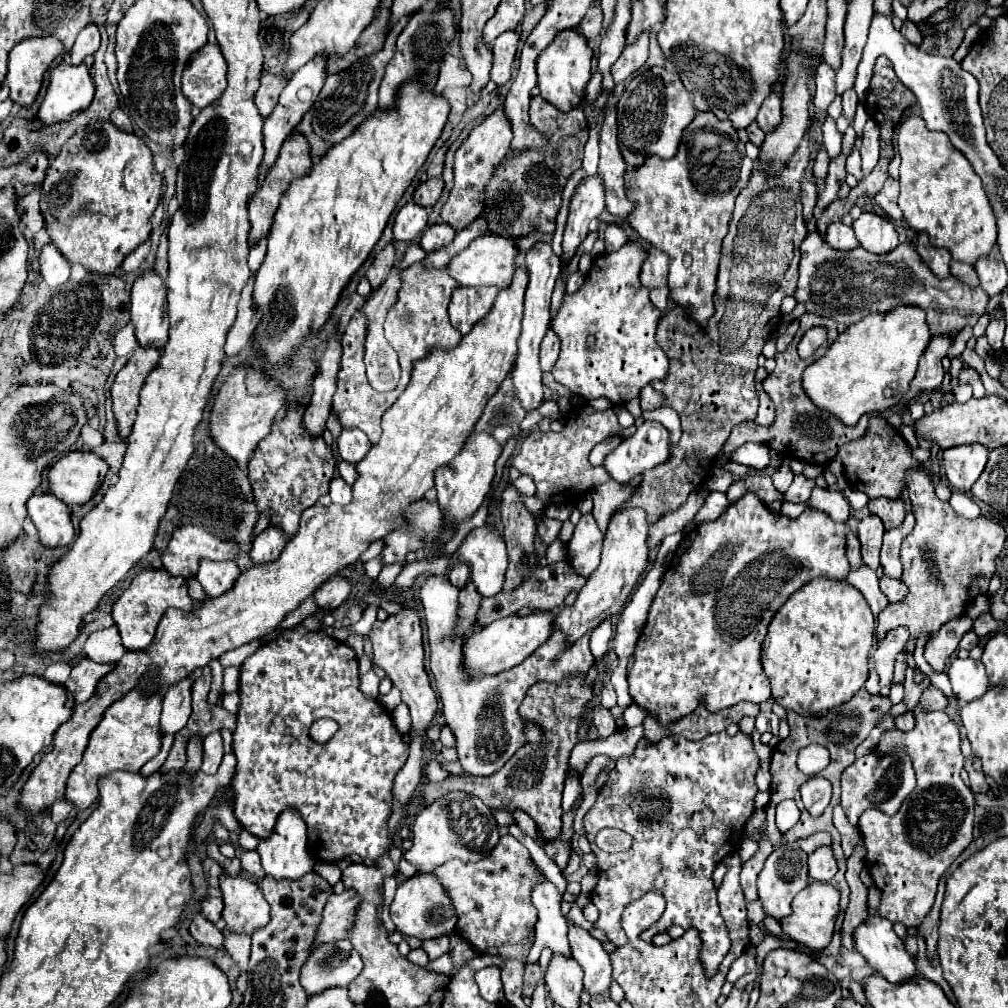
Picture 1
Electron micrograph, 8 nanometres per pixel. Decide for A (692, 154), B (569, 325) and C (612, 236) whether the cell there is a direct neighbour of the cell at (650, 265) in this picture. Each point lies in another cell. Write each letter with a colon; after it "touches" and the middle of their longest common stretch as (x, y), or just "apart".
A: touches (668, 261)
B: touches (640, 270)
C: apart

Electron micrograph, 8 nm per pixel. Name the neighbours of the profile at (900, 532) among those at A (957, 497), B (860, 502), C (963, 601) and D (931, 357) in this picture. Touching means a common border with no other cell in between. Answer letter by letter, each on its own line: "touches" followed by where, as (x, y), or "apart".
A: apart
B: apart
C: touches (902, 542)
D: apart

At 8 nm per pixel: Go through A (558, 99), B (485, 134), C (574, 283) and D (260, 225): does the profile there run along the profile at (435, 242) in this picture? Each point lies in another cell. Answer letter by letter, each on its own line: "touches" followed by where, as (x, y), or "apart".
A: apart
B: touches (449, 224)
C: apart
D: apart

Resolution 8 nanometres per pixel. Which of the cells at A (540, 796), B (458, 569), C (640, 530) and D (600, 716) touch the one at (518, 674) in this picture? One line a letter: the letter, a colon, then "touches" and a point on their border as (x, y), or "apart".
A: touches (534, 684)
B: touches (452, 584)
C: touches (564, 637)
D: apart

